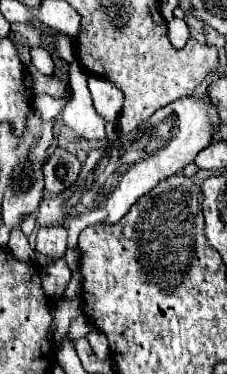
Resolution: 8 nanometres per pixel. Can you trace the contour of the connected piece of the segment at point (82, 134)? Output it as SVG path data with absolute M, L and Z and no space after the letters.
M71 62L69 102L61 110L61 120L83 140L107 140L105 122L97 116L87 90L87 74L79 62Z

